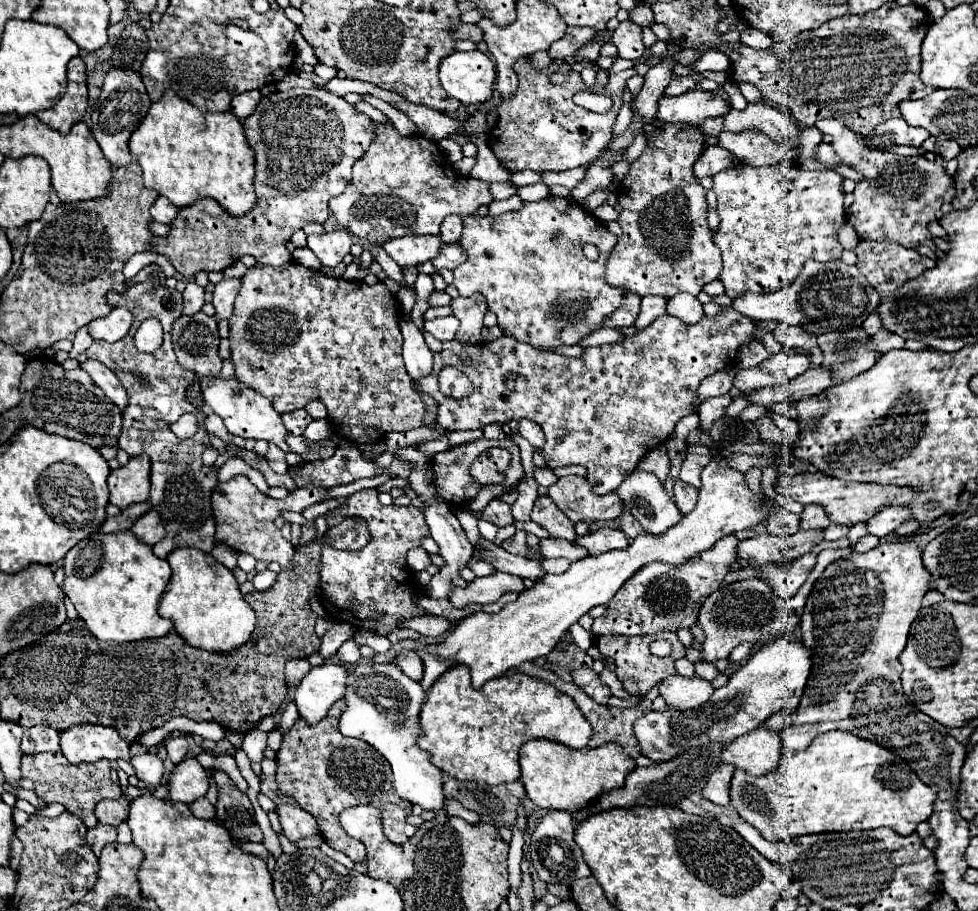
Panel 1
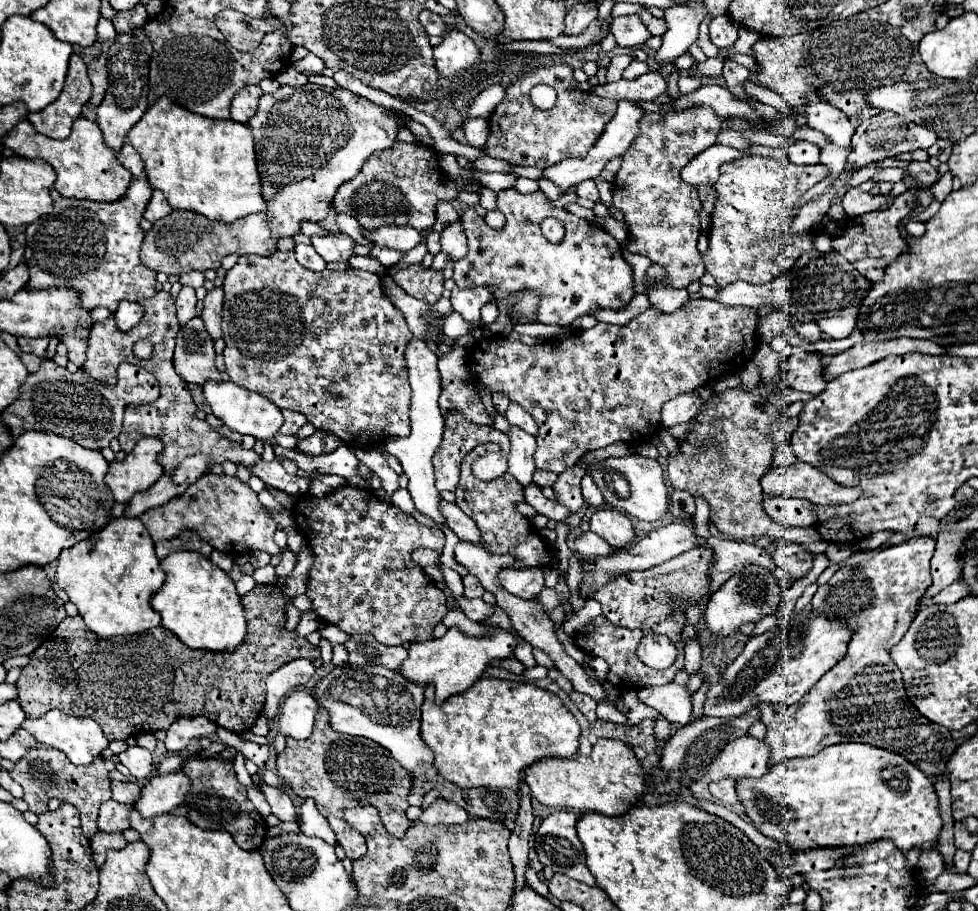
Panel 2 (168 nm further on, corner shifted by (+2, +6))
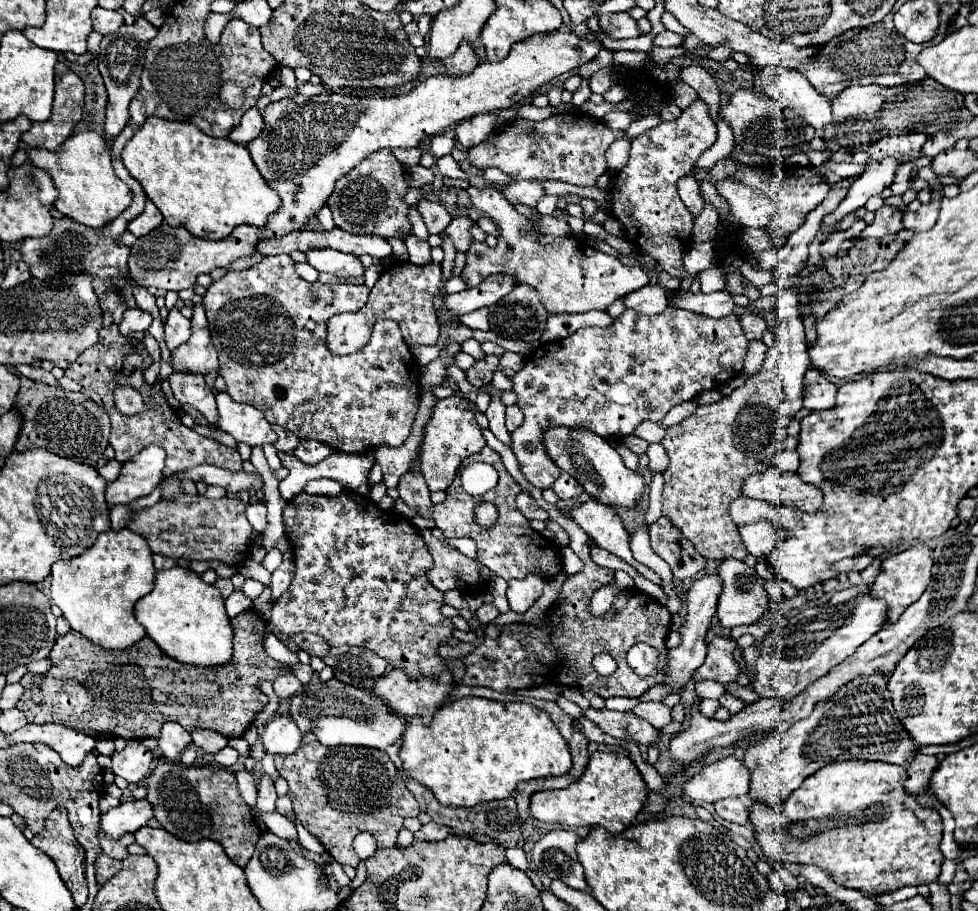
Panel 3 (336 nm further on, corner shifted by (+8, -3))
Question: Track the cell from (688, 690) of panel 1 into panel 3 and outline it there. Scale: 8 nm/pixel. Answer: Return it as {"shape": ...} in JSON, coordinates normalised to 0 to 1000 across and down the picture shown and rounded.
{"shape":[[[652,772],[648,776],[648,783],[661,791],[665,791],[671,800],[681,798],[687,794],[687,778],[681,776],[679,772]]]}

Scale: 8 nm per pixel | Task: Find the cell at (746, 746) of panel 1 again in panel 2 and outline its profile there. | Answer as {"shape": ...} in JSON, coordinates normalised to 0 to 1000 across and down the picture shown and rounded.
{"shape":[[[759,808],[757,812],[746,814],[732,834],[724,841],[722,854],[734,858],[740,854],[777,854],[785,847],[785,819],[781,812],[769,808]]]}

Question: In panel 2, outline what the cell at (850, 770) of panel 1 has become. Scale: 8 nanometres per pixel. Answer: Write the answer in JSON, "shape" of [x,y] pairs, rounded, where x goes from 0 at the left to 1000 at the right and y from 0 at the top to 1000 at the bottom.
{"shape":[[[857,817],[828,832],[804,834],[789,841],[777,854],[755,858],[755,874],[771,907],[785,920],[812,933],[885,929],[896,922],[912,922],[924,937],[933,931],[951,933],[963,911],[959,872],[953,858],[924,830],[888,817]]]}

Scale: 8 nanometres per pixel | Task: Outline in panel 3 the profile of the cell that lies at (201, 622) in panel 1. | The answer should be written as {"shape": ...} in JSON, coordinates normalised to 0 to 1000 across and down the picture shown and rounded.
{"shape":[[[178,622],[162,627],[157,647],[139,662],[137,671],[149,697],[180,726],[219,732],[237,723],[239,693],[231,675],[229,658],[219,642],[209,640],[204,631],[194,625]]]}

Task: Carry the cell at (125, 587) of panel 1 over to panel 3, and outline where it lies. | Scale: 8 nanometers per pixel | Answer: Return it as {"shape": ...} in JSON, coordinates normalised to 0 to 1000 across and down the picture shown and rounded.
{"shape":[[[131,578],[125,583],[102,585],[88,607],[61,614],[51,629],[51,658],[63,668],[72,688],[106,712],[135,710],[149,697],[149,690],[137,677],[137,664],[155,649],[160,625],[149,594]]]}

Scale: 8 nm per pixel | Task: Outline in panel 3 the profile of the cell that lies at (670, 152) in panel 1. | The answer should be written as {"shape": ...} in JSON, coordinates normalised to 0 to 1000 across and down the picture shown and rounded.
{"shape":[[[710,111],[689,133],[658,144],[646,155],[644,175],[634,190],[628,192],[624,203],[624,234],[638,249],[638,260],[658,280],[665,280],[679,300],[699,308],[703,297],[697,282],[706,267],[710,236],[697,225],[691,210],[691,199],[708,190],[718,166],[726,164],[732,155],[732,135],[724,126],[720,111]]]}

